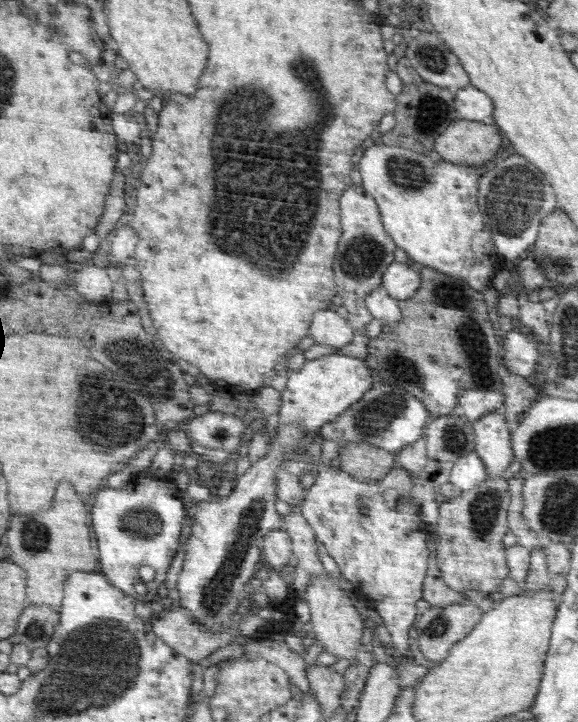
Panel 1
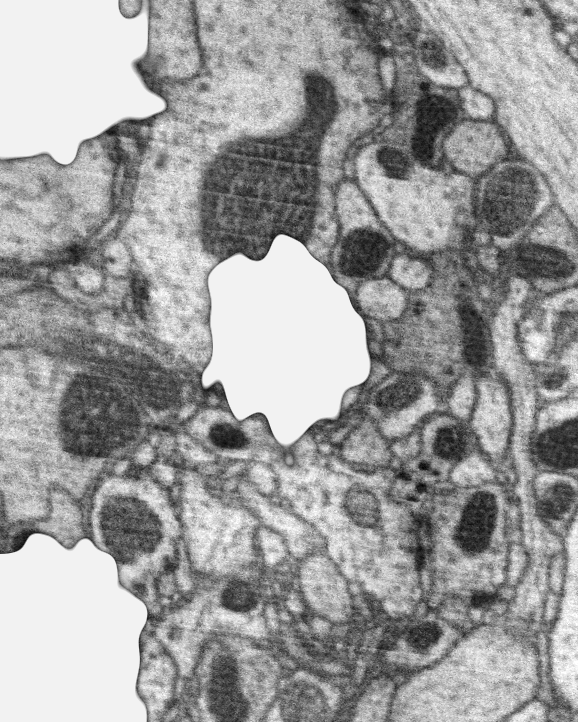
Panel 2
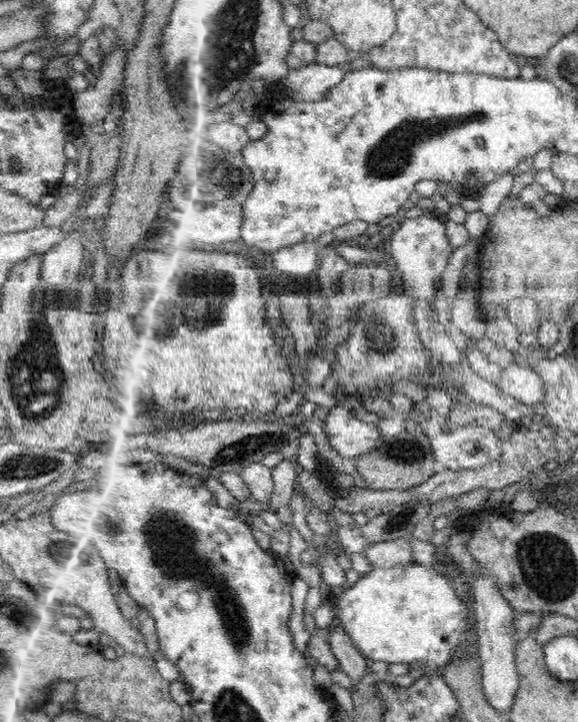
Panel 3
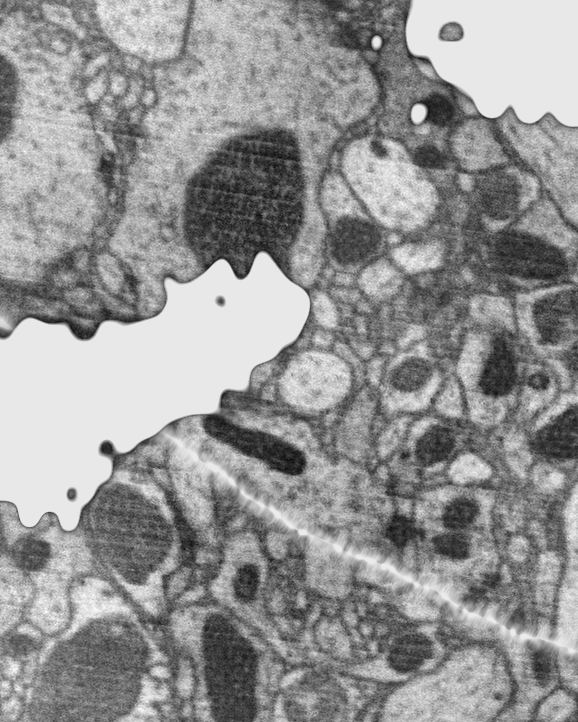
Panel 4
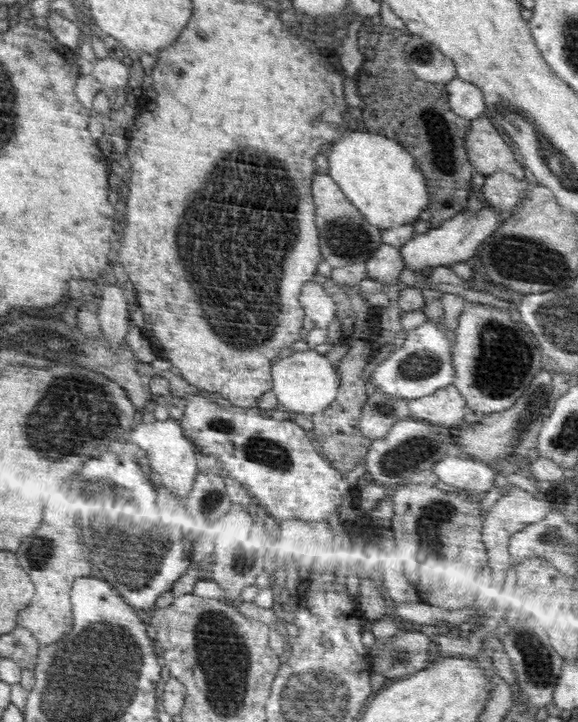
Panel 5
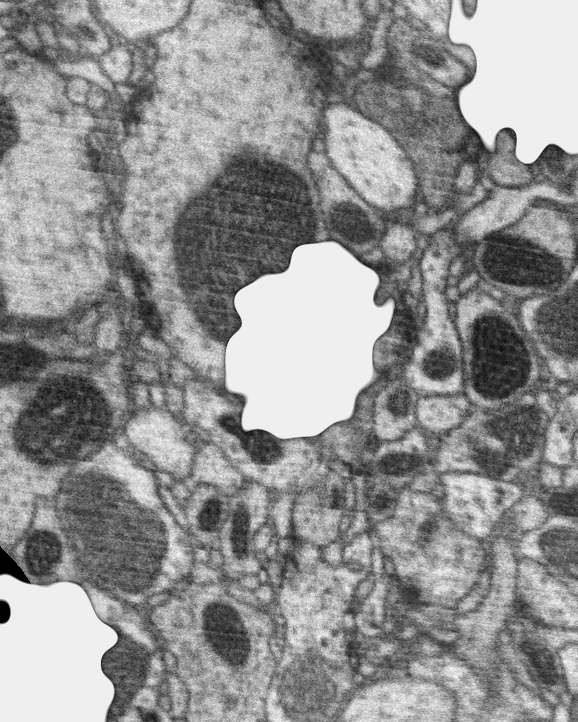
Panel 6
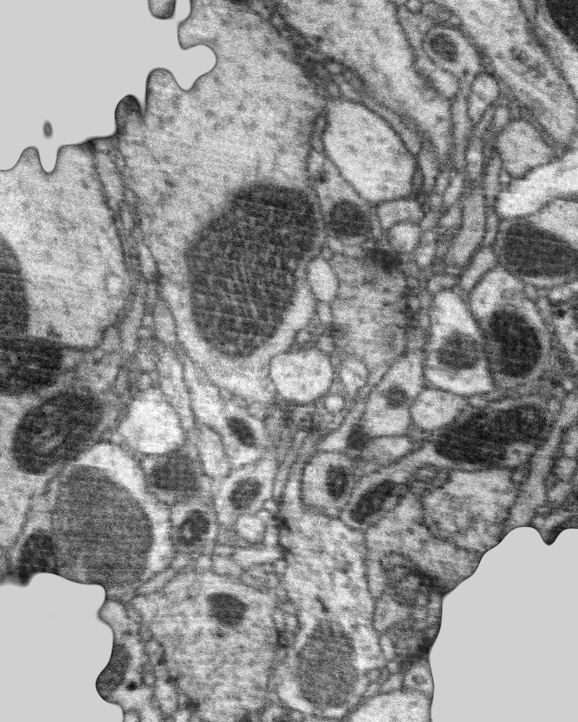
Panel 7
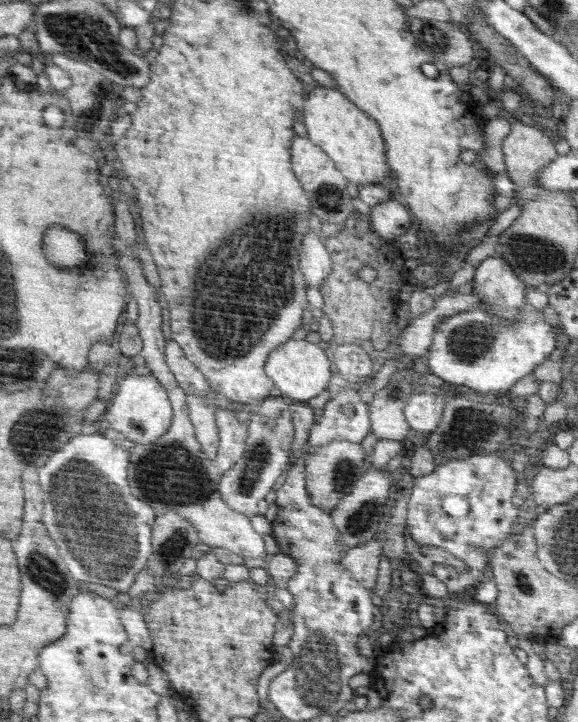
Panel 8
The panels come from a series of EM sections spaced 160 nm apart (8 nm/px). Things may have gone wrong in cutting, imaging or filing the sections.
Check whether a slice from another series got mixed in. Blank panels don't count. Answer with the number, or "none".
3

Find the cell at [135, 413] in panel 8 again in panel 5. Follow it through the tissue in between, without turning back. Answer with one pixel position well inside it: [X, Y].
[171, 457]

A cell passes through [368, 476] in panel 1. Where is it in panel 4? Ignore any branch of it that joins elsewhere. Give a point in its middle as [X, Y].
[353, 436]

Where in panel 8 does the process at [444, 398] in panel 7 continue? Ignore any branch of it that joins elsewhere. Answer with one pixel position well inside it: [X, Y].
[423, 412]

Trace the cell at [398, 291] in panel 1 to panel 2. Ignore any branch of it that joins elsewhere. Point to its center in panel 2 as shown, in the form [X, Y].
[410, 272]

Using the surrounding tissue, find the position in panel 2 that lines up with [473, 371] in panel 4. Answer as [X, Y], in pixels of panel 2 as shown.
[479, 374]

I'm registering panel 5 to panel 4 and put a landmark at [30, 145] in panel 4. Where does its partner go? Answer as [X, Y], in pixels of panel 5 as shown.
[31, 146]

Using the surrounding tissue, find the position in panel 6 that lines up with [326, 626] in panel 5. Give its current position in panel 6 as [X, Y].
[315, 623]

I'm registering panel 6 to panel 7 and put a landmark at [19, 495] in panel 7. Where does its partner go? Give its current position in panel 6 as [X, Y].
[19, 492]

